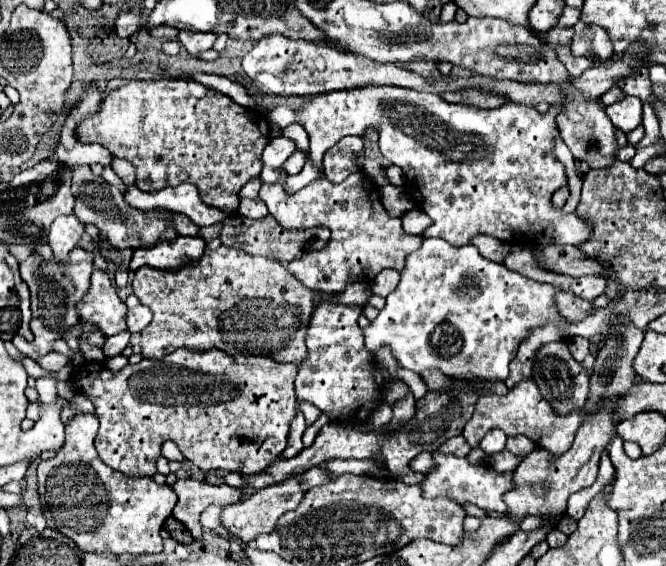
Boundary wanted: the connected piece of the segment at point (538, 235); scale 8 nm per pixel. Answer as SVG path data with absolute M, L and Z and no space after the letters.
M364 86L310 96L300 110L276 106L270 112L270 120L280 128L298 122L310 136L312 162L308 162L300 174L286 178L284 190L288 194L296 194L306 184L320 178L318 164L322 162L324 152L338 140L344 136L362 136L366 128L374 126L380 130L382 156L406 172L404 192L432 218L432 226L424 236L444 238L452 246L466 246L478 234L488 234L506 244L518 244L524 248L534 248L534 238L536 248L550 244L578 246L590 240L592 222L580 218L576 212L564 214L552 206L552 194L568 184L564 164L554 156L554 140L560 136L556 126L558 110L562 110L562 106L550 106L546 114L540 114L532 106L514 106L514 102L496 110L480 110L474 106L450 104L442 100L440 94L416 92L400 86Z

